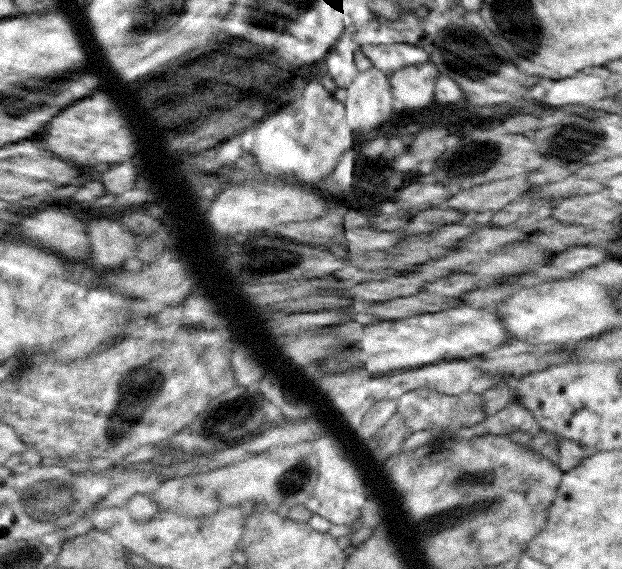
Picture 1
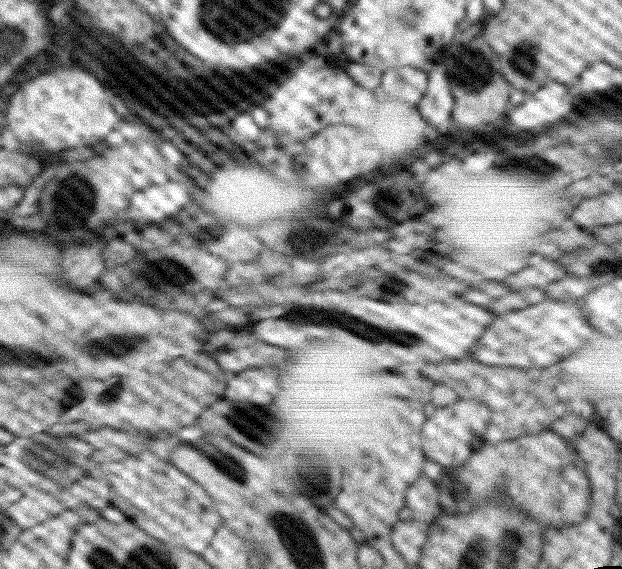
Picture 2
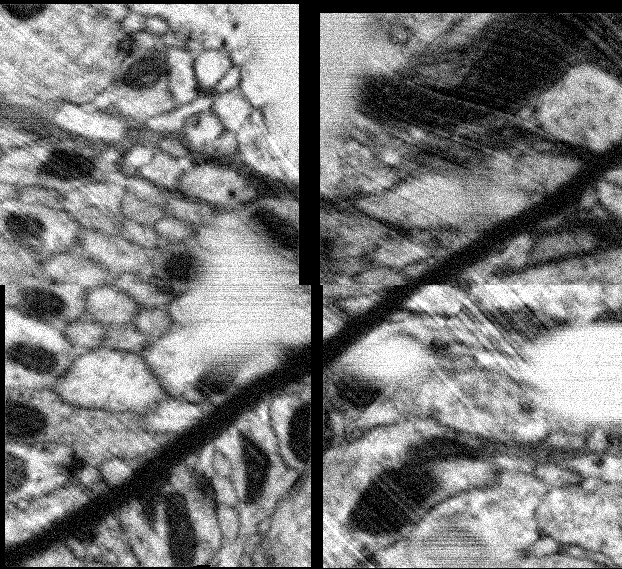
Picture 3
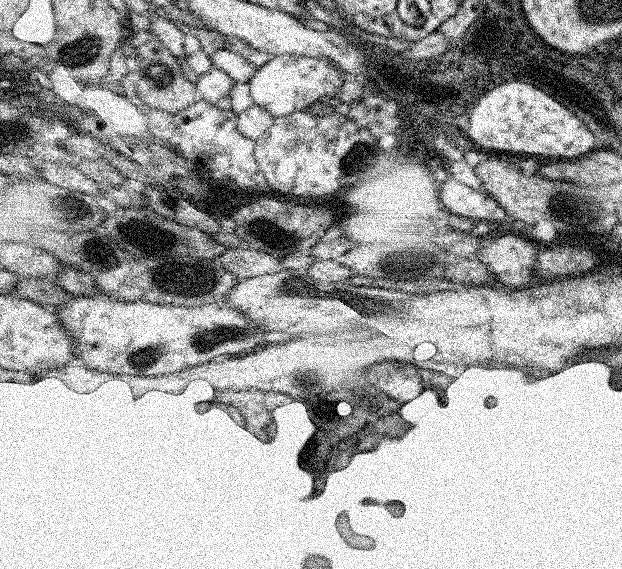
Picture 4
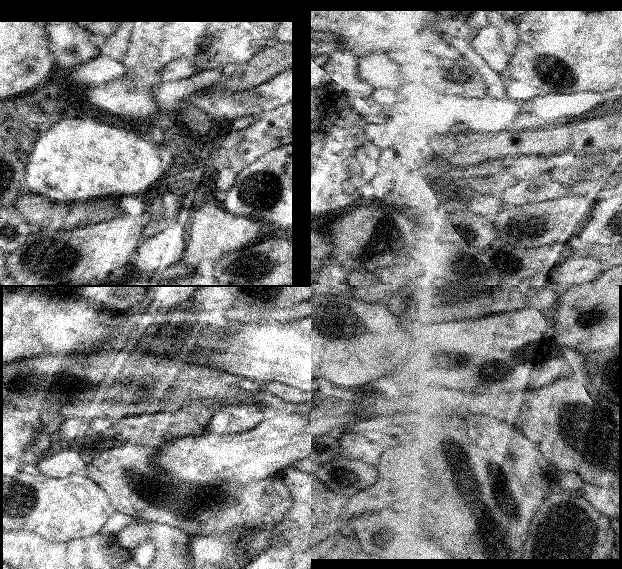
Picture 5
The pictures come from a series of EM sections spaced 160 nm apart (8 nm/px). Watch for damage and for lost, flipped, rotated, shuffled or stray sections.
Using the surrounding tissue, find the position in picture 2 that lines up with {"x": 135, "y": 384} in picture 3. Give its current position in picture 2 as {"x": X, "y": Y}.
{"x": 541, "y": 335}

